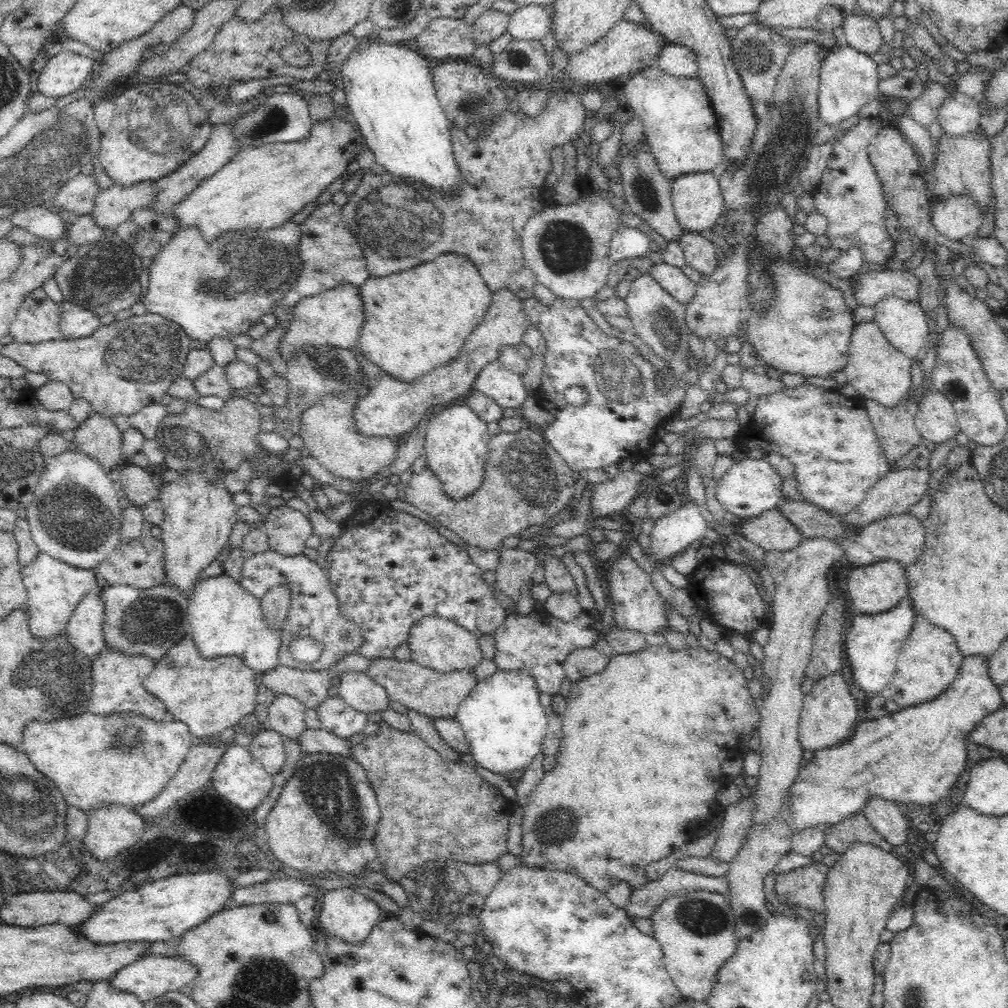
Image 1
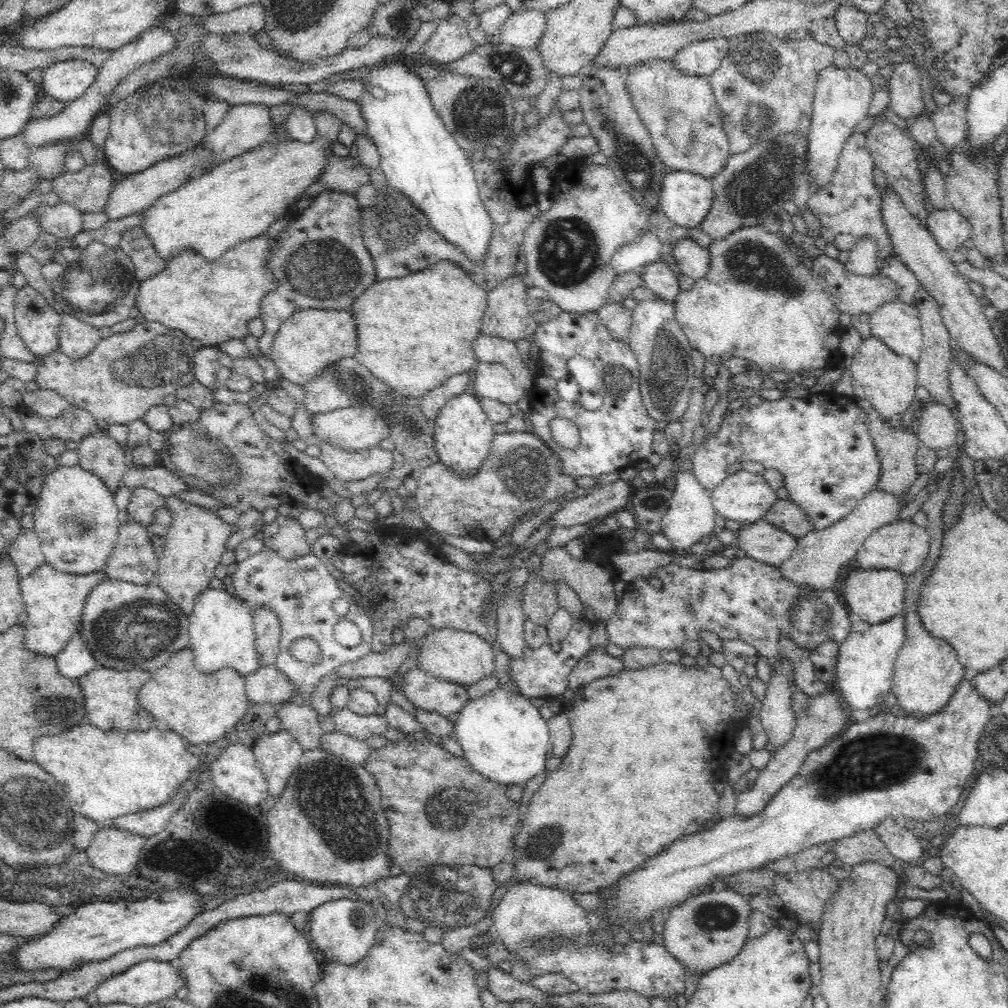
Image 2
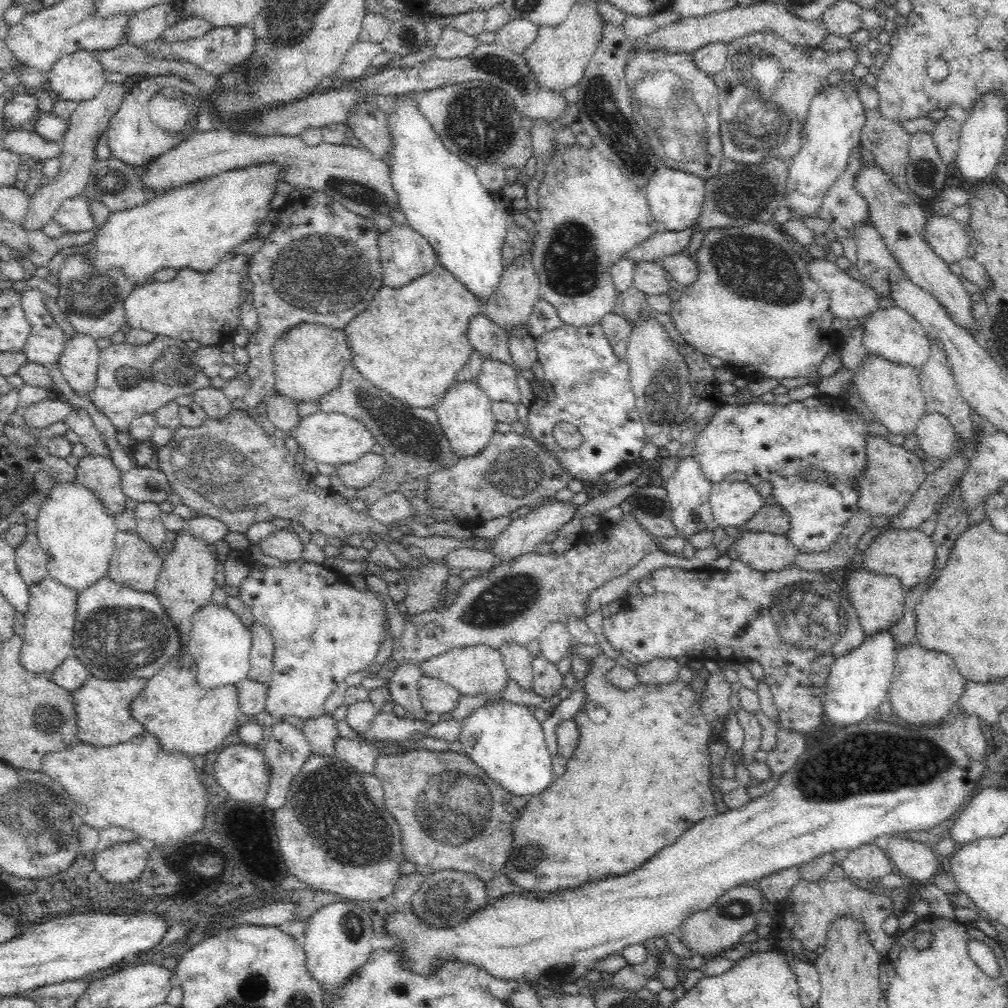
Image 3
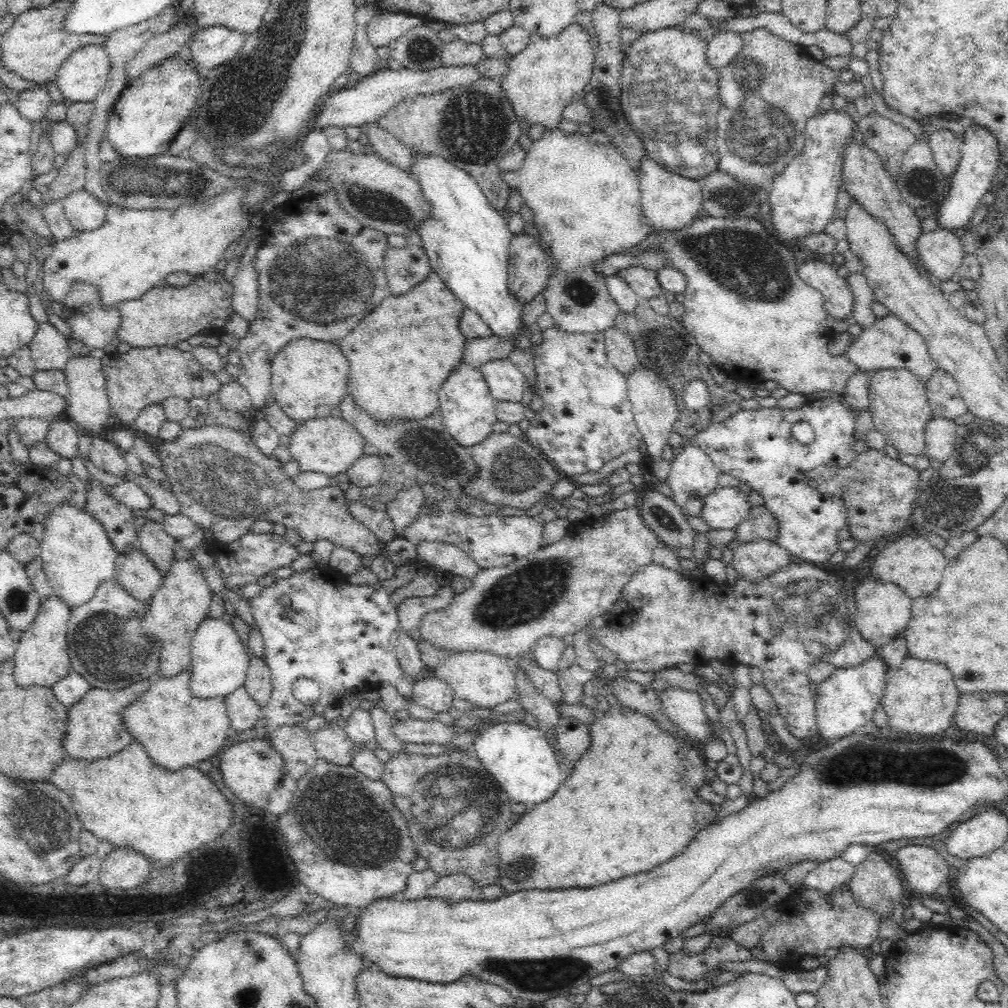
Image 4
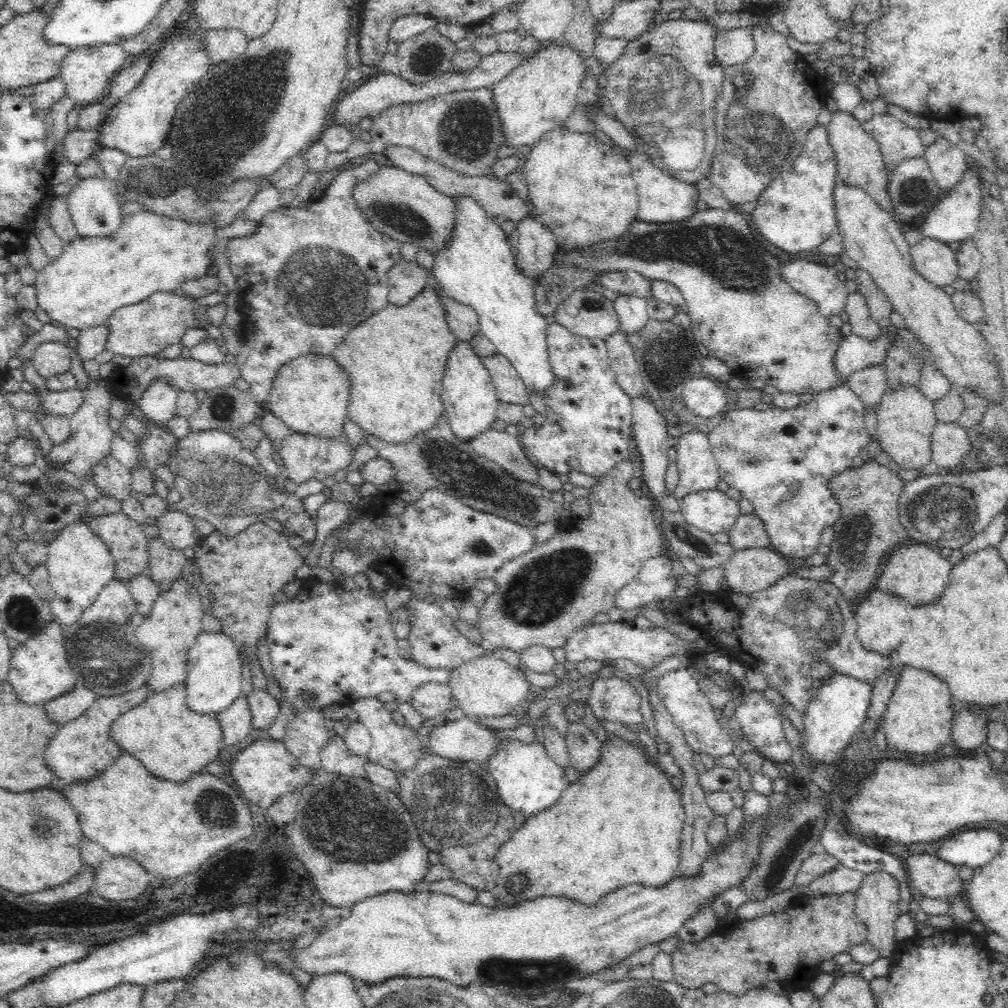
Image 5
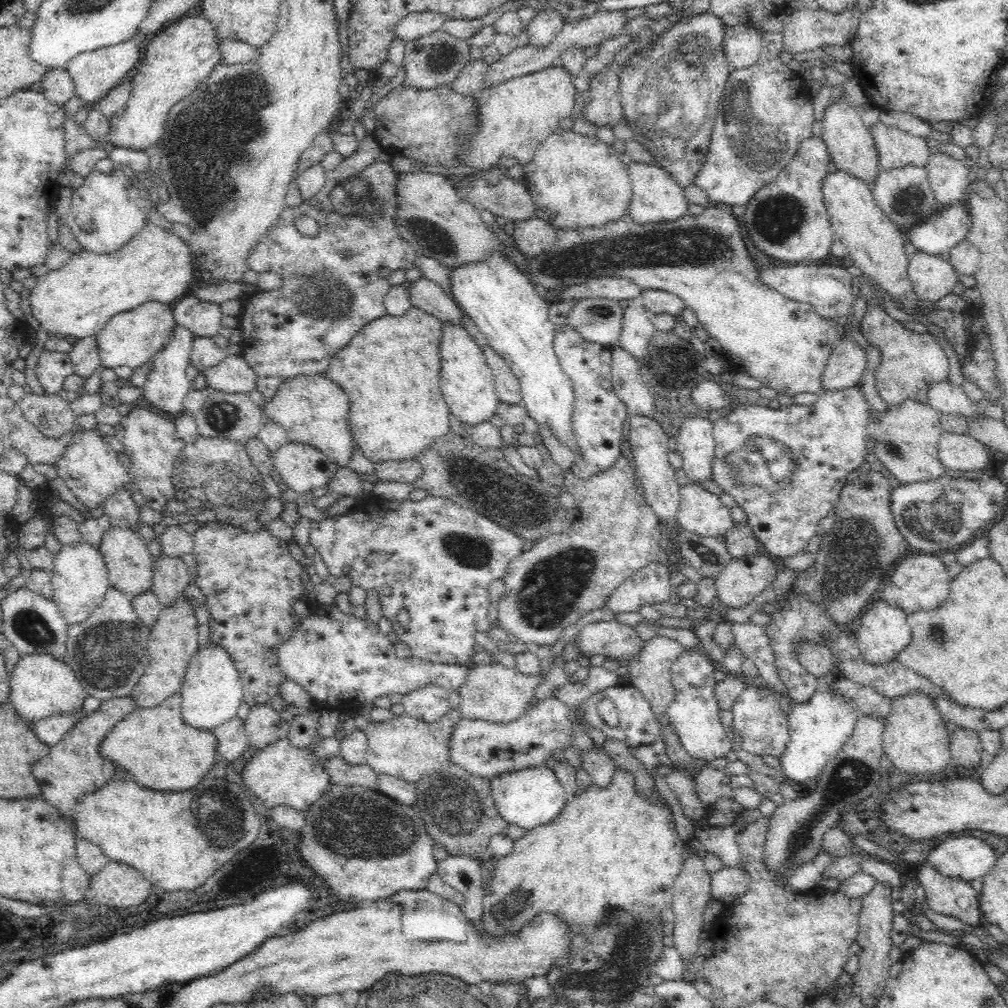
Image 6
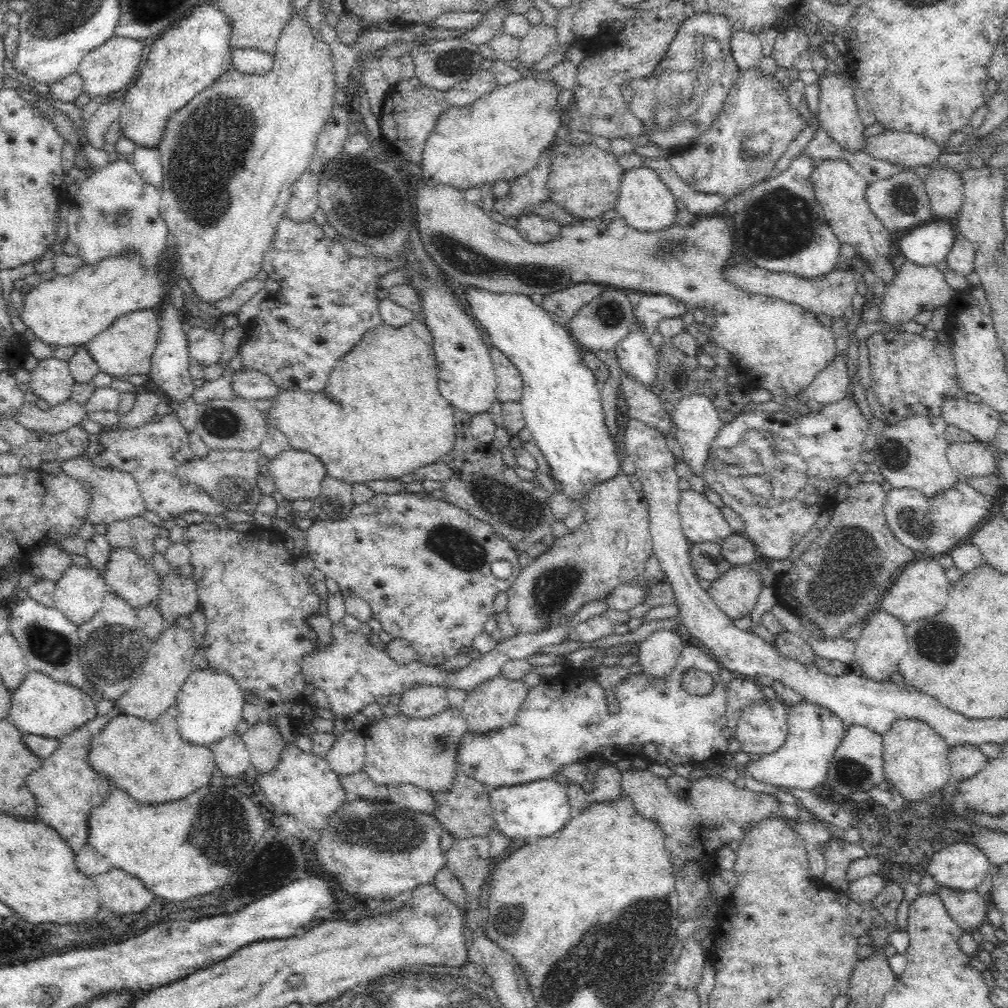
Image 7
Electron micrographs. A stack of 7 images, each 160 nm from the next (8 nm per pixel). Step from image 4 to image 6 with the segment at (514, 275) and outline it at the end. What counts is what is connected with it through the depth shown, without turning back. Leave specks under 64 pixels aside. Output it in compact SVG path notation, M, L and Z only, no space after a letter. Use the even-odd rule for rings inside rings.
M538 217L515 221L512 236L516 248L526 258L541 255L557 243L556 229Z

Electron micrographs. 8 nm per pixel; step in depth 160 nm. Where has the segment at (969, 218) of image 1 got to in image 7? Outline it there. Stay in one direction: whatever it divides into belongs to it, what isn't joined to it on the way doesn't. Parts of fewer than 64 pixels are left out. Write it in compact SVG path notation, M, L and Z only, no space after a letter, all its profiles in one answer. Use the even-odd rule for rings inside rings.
M906 261L895 274L895 277L886 284L884 295L878 301L881 322L882 324L892 325L895 329L899 329L899 333L902 333L900 326L903 323L908 323L910 320L914 320L914 318L916 318L922 311L933 311L939 306L948 305L955 293L956 290L951 289L948 286L948 283L946 283L946 279L944 278L944 273L938 270L936 265L918 266L913 262Z

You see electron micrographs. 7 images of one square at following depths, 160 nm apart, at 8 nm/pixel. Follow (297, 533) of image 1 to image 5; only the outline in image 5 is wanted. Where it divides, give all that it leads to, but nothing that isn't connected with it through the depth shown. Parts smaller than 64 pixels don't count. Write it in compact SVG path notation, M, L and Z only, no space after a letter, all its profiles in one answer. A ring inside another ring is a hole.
M260 522L248 526L234 538L214 530L194 548L192 560L200 569L201 582L214 595L210 610L220 621L220 632L228 635L239 652L243 650L251 660L260 638L267 636L270 610L277 604L274 595L295 580L296 570L303 566L305 559L292 548L286 536Z

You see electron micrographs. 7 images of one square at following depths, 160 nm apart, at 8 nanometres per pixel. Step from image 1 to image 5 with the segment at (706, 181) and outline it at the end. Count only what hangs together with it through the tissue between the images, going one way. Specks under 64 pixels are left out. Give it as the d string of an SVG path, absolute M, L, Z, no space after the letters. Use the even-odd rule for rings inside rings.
M631 152L628 161L638 192L638 220L649 223L676 222L691 217L697 211L696 203L699 195L695 184L677 180L674 173L655 165L648 154Z

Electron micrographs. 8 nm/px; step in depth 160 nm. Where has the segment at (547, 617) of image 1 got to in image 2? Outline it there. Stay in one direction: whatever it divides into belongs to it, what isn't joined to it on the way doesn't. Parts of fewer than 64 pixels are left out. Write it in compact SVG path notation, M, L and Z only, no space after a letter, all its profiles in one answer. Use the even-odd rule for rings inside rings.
M581 618L572 625L568 636L560 642L560 650L554 652L546 642L539 649L531 649L526 645L523 656L509 658L509 674L512 682L516 683L517 690L524 696L530 698L544 696L560 696L568 689L568 675L576 667L578 660L587 656L591 651L590 634L592 622Z

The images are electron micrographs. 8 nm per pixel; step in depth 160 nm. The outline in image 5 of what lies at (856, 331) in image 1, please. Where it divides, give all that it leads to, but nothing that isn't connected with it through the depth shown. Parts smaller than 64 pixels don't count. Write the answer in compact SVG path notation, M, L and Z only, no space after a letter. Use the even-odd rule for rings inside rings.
M900 386L898 390L886 390L880 404L873 407L877 415L877 435L876 439L882 451L890 456L892 462L896 462L904 470L921 471L931 461L930 446L932 440L932 430L938 423L934 410L933 401L926 398L919 388L915 386Z

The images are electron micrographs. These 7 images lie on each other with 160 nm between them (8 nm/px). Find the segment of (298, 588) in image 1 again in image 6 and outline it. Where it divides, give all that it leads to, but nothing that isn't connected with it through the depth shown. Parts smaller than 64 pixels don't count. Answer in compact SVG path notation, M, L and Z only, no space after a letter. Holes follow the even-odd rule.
M309 601L308 605L309 615L307 614L303 619L296 617L290 638L280 644L278 659L284 676L302 686L317 706L328 705L341 708L346 704L354 704L354 702L370 705L378 696L392 693L405 695L426 685L438 685L449 692L458 691L460 686L466 682L466 676L471 670L469 665L424 662L413 656L398 658L393 643L378 630L376 624L368 621L367 616L363 620L354 617L353 614L342 613L336 604L321 605Z

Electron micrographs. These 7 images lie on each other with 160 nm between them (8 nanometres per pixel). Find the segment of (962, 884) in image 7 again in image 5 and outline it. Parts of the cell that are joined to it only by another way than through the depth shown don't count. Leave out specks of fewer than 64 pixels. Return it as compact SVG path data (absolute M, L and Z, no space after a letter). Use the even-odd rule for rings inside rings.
M971 826L955 832L952 838L946 838L936 853L940 860L959 868L962 865L980 868L988 864L1001 849L1002 836L991 828Z

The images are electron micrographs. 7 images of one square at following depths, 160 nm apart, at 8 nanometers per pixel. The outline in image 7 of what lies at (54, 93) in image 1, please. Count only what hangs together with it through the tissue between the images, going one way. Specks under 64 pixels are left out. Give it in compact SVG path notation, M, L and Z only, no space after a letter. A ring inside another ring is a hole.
M124 37L110 38L108 42L102 43L102 46L94 48L91 53L82 58L77 72L83 79L84 94L88 94L91 98L99 96L108 98L112 92L117 92L134 82L141 66L142 52L143 46L140 41Z

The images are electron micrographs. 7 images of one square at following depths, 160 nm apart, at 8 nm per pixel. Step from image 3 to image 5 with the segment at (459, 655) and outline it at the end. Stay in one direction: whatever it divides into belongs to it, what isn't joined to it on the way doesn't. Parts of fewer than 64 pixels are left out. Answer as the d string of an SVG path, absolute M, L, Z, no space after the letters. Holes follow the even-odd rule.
M484 654L477 658L471 658L468 662L459 665L451 671L450 680L447 682L451 688L453 698L466 717L478 718L504 716L516 708L525 705L530 683L508 662L501 660L498 656Z

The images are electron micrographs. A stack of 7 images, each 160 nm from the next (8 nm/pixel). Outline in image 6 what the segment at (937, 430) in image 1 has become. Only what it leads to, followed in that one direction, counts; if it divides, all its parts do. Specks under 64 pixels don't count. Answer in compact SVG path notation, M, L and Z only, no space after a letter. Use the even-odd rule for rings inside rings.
M942 432L938 442L938 456L944 468L952 470L980 470L989 461L990 452L969 434Z

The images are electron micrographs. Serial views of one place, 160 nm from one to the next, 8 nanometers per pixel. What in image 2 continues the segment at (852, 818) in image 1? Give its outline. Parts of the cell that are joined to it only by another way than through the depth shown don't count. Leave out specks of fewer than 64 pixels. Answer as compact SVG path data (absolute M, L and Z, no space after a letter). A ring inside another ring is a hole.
M872 828L858 830L856 834L840 838L832 842L835 858L844 864L856 866L860 862L877 862L882 866L891 866L898 873L903 874L902 862L888 852L882 839Z

